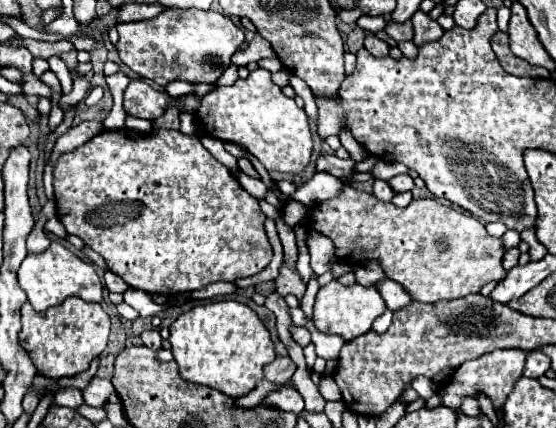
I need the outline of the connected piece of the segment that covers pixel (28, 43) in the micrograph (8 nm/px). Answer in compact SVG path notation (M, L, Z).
M21 39L19 43L21 47L29 49L33 57L41 57L41 59L49 59L53 55L59 55L59 53L67 53L73 49L73 43L69 41L57 41L57 43L45 43L45 41L35 41L35 39Z

